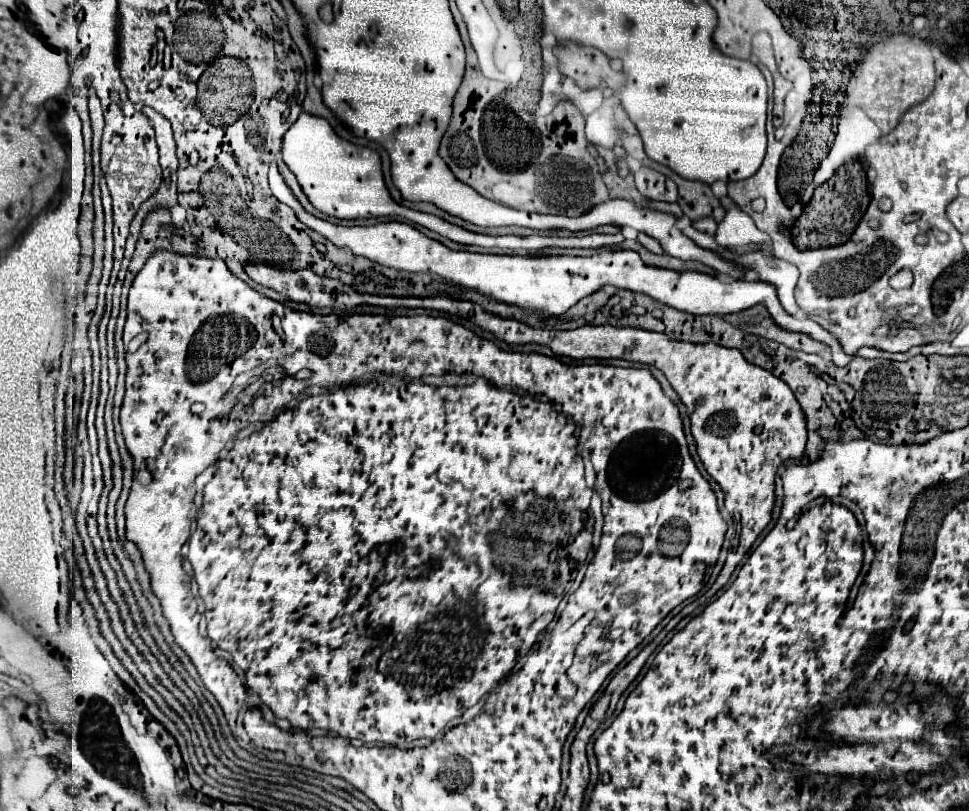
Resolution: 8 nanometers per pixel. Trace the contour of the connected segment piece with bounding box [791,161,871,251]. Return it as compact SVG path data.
M859 161L847 163L847 165L839 167L837 173L839 173L839 181L837 181L837 177L831 177L827 183L817 187L809 205L803 209L801 217L791 227L793 245L801 251L845 243L869 207L871 197L867 191L867 177L865 177L861 163Z

